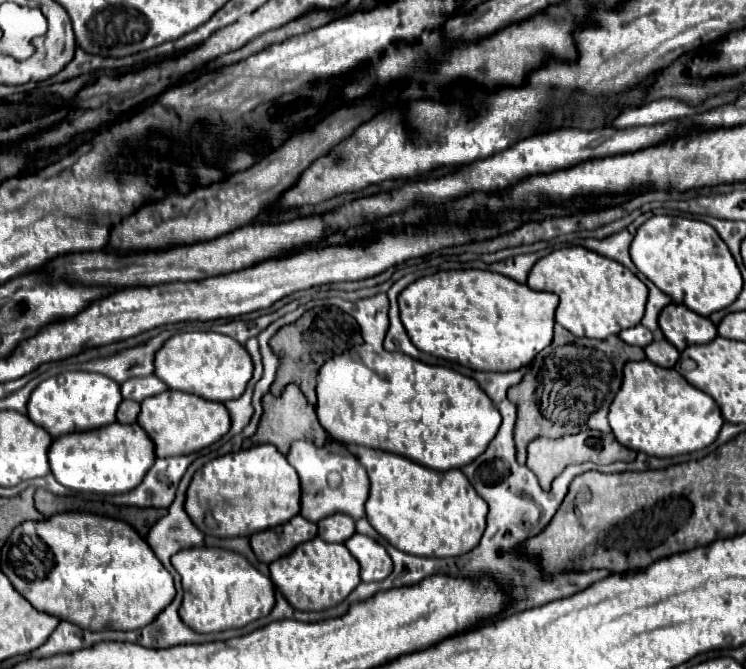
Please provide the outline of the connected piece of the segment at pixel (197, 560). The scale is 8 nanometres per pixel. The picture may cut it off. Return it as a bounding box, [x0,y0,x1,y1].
[172,548,274,632]

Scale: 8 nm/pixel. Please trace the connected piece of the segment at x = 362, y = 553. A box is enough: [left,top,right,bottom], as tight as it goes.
[348,534,392,582]

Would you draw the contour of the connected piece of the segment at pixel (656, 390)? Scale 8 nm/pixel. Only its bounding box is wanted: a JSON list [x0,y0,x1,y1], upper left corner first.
[608,360,724,458]

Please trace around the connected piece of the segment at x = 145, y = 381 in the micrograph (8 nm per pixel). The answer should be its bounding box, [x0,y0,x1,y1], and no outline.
[122,374,168,402]

